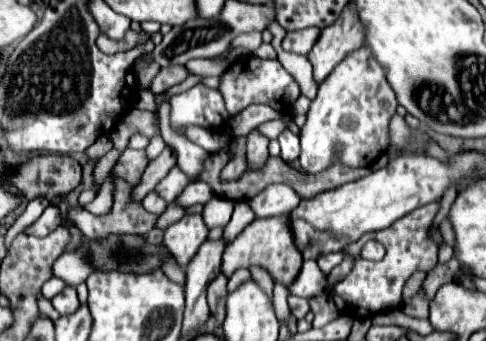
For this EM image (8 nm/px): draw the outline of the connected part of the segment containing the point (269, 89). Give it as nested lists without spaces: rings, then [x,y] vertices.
[[[243,56],[235,64],[231,64],[229,70],[221,74],[221,82],[217,90],[223,94],[225,108],[231,116],[239,114],[251,104],[267,104],[277,112],[289,112],[301,94],[297,82],[289,72],[285,72],[279,60],[261,60],[257,56]]]

